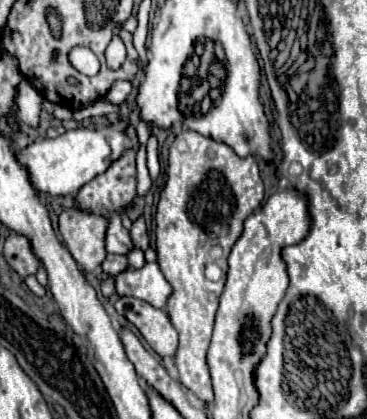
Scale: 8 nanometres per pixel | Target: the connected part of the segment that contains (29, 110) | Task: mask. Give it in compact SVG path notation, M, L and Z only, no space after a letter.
M20 82L20 102L18 102L18 116L28 126L38 126L38 114L42 108L42 94L28 82Z

